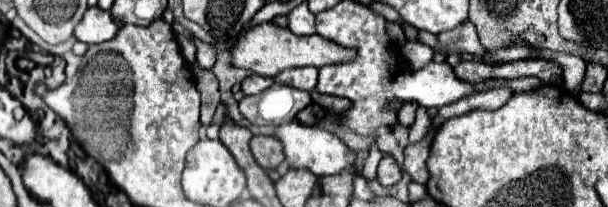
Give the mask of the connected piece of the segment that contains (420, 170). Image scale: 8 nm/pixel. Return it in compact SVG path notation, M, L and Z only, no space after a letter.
M432 126L428 128L426 136L416 142L416 144L408 144L404 148L404 170L410 174L410 178L414 182L420 182L420 184L426 184L428 182L428 168L426 168L426 160L428 160L428 154L430 154L430 142L432 142Z

